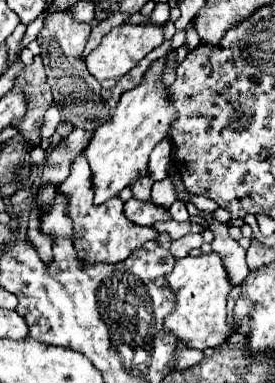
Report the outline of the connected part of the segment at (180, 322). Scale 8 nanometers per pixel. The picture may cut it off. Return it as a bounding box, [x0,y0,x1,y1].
[165,251,235,349]

